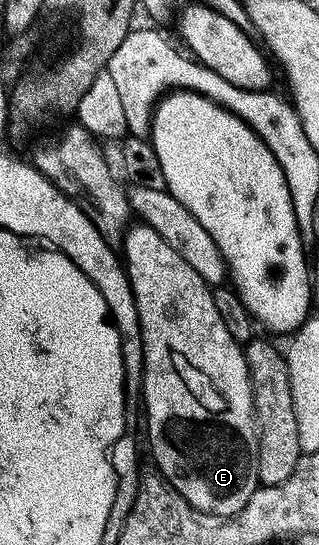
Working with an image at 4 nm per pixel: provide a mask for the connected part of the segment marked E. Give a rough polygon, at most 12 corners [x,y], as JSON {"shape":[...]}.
{"shape":[[136,221],[122,262],[155,470],[209,517],[260,483],[244,348]]}

